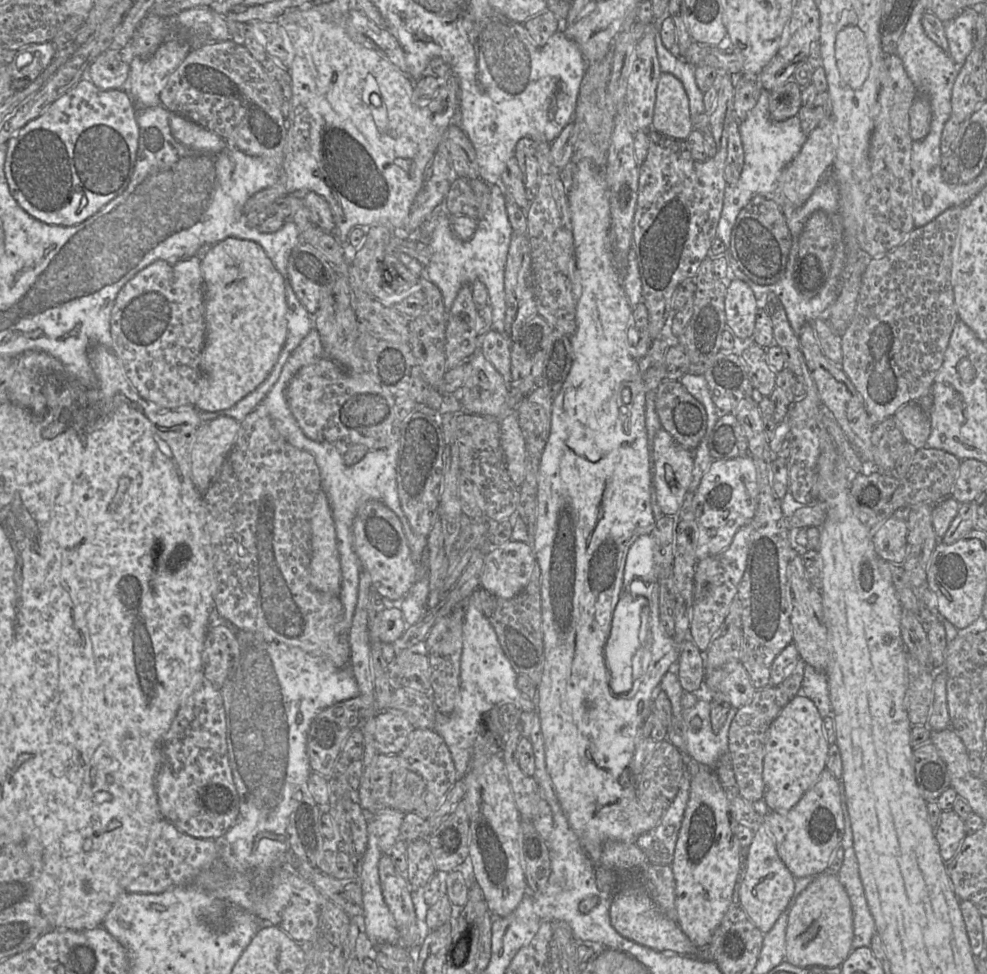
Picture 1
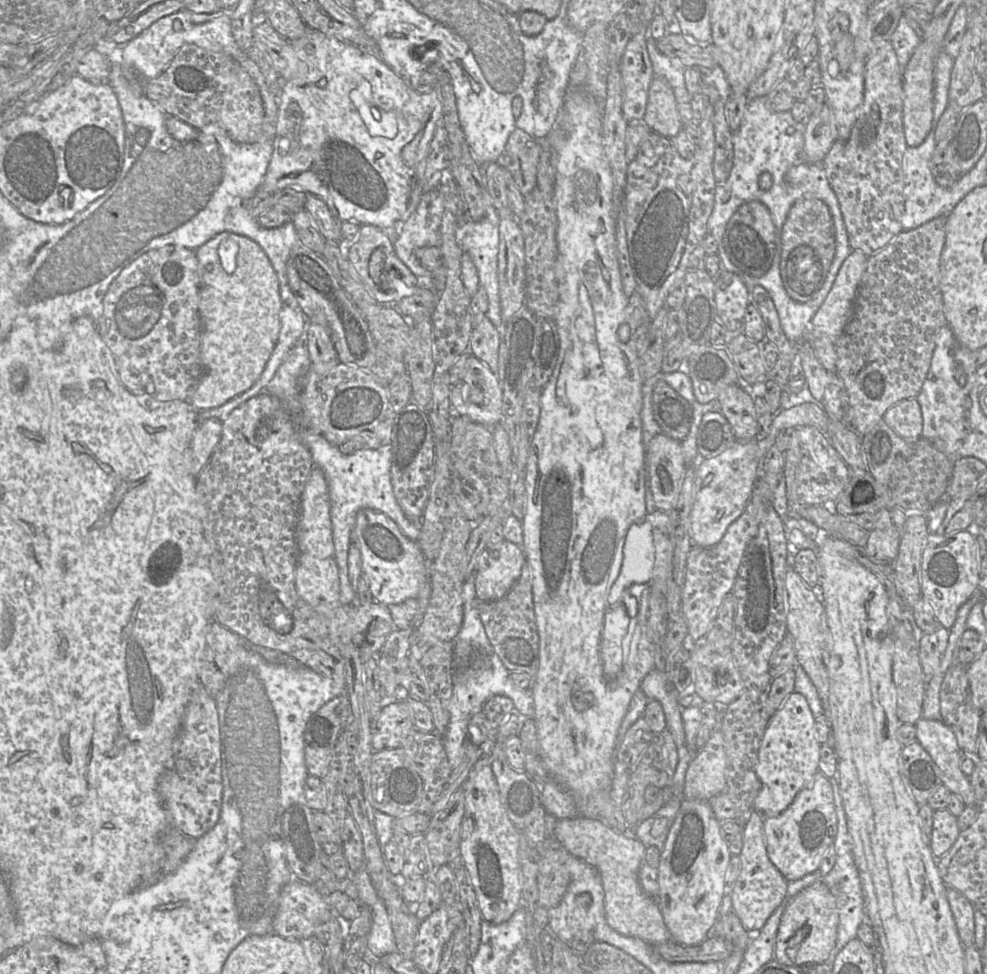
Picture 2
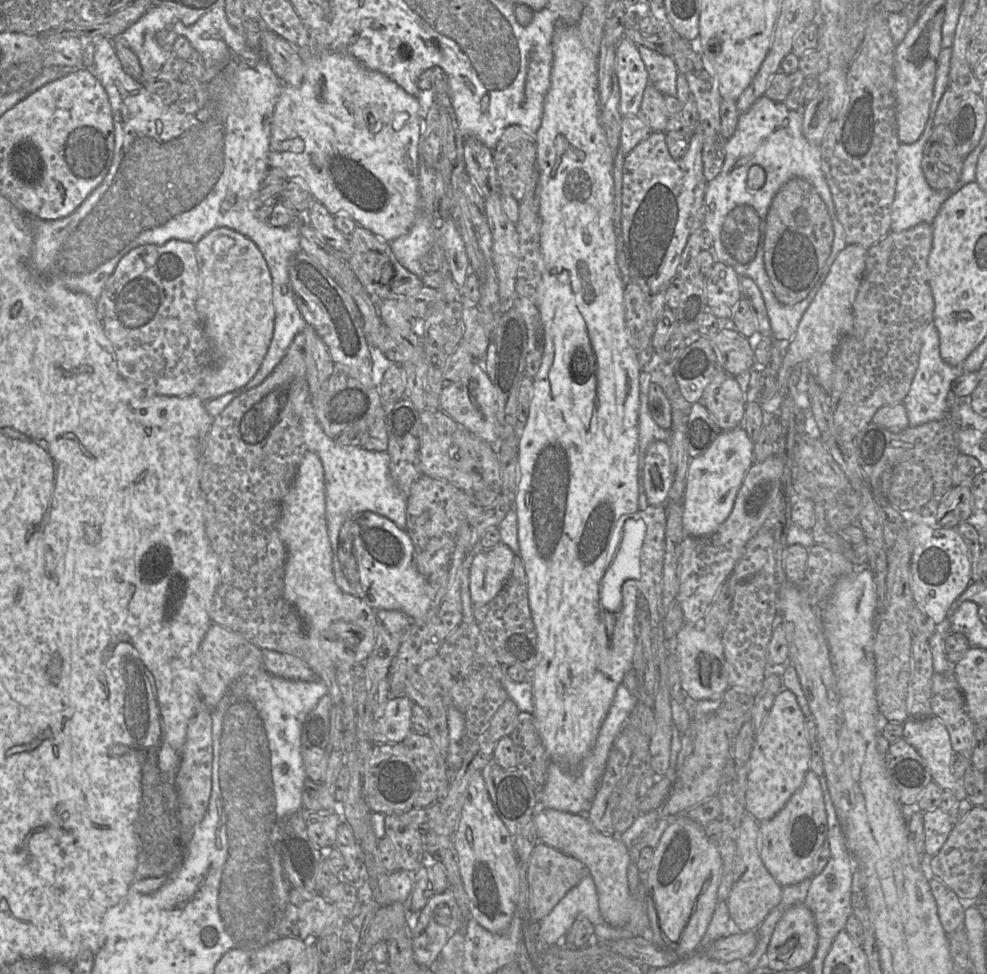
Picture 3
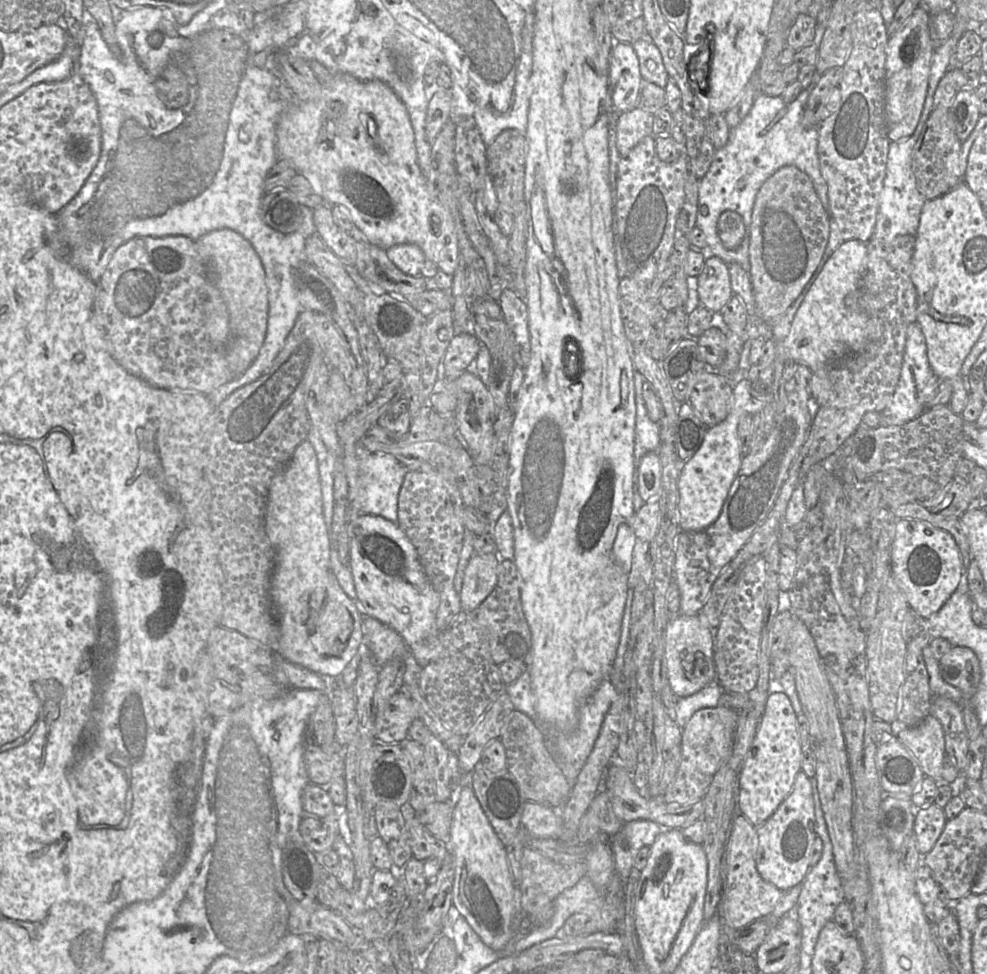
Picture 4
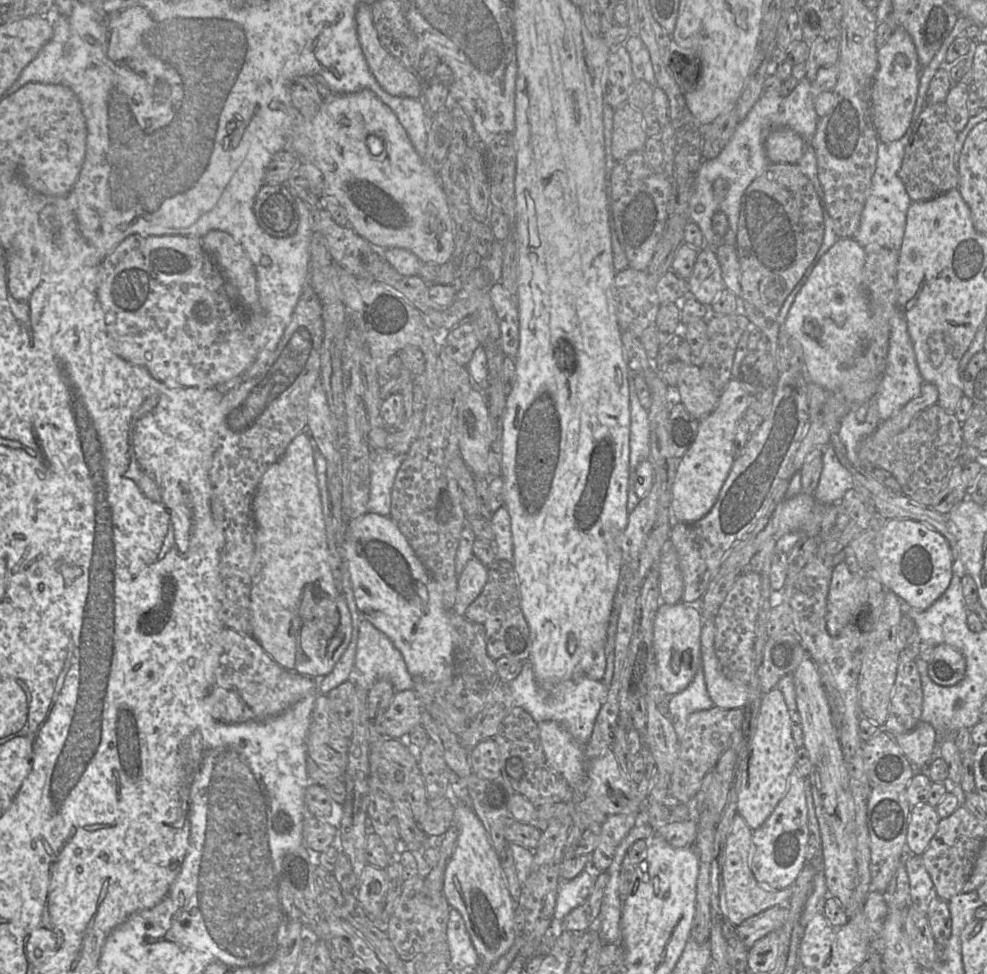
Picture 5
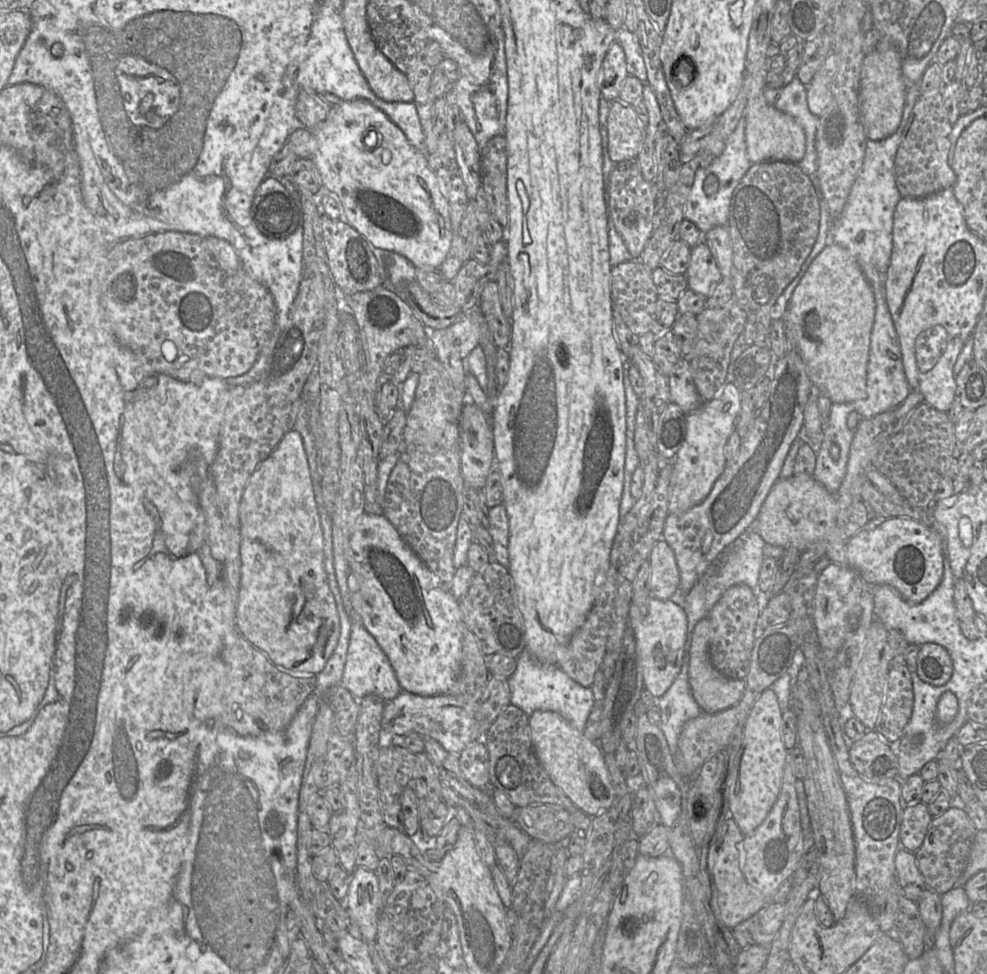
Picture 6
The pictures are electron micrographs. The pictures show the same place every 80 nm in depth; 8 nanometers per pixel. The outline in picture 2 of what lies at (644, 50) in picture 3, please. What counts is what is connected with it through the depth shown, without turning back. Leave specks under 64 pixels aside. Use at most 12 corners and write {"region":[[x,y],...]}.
{"region":[[654,38],[647,50],[654,78],[671,85],[677,102],[689,105],[685,84],[686,65],[662,54]]}

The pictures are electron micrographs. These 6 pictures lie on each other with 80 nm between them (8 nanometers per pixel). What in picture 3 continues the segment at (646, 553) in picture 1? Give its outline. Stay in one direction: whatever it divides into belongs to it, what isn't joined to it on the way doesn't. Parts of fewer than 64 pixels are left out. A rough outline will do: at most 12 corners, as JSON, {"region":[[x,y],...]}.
{"region":[[643,520],[625,522],[601,582],[605,609],[618,610],[624,582],[641,577]]}

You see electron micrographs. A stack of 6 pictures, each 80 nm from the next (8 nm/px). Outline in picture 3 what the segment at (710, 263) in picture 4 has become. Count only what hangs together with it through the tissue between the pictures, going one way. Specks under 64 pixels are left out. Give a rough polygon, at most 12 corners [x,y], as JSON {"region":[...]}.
{"region":[[715,262],[706,278],[710,312],[731,318],[740,276]]}

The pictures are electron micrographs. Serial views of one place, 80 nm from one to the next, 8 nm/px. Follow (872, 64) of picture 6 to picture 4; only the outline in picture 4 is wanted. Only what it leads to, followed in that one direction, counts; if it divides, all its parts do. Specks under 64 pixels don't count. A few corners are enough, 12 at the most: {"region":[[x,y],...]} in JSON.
{"region":[[918,7],[885,48],[891,142],[920,121],[935,50]]}

